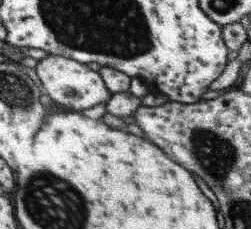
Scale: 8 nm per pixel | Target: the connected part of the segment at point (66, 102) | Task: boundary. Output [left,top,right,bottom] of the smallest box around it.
[34,54,112,113]

